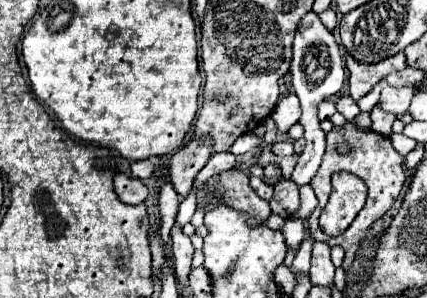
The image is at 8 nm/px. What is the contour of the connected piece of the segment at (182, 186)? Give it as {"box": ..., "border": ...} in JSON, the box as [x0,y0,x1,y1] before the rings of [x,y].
{"box":[170,139,212,199],"border":[[[190,139],[170,159],[170,181],[176,193],[182,195],[182,199],[190,193],[194,177],[206,165],[210,155],[212,155],[212,147],[208,139]]]}

